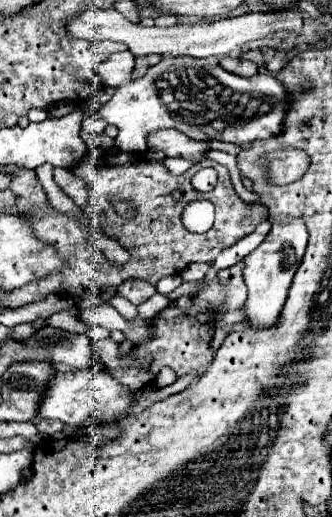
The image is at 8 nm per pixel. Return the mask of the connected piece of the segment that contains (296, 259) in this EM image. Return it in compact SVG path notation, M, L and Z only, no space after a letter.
M299 219L293 223L285 223L285 225L277 223L271 227L265 241L245 257L243 277L249 287L249 297L243 305L243 313L245 313L247 325L259 327L259 329L269 329L277 323L281 309L287 301L291 281L297 273L297 267L301 265L303 255L305 255L307 239L309 239L307 227Z

